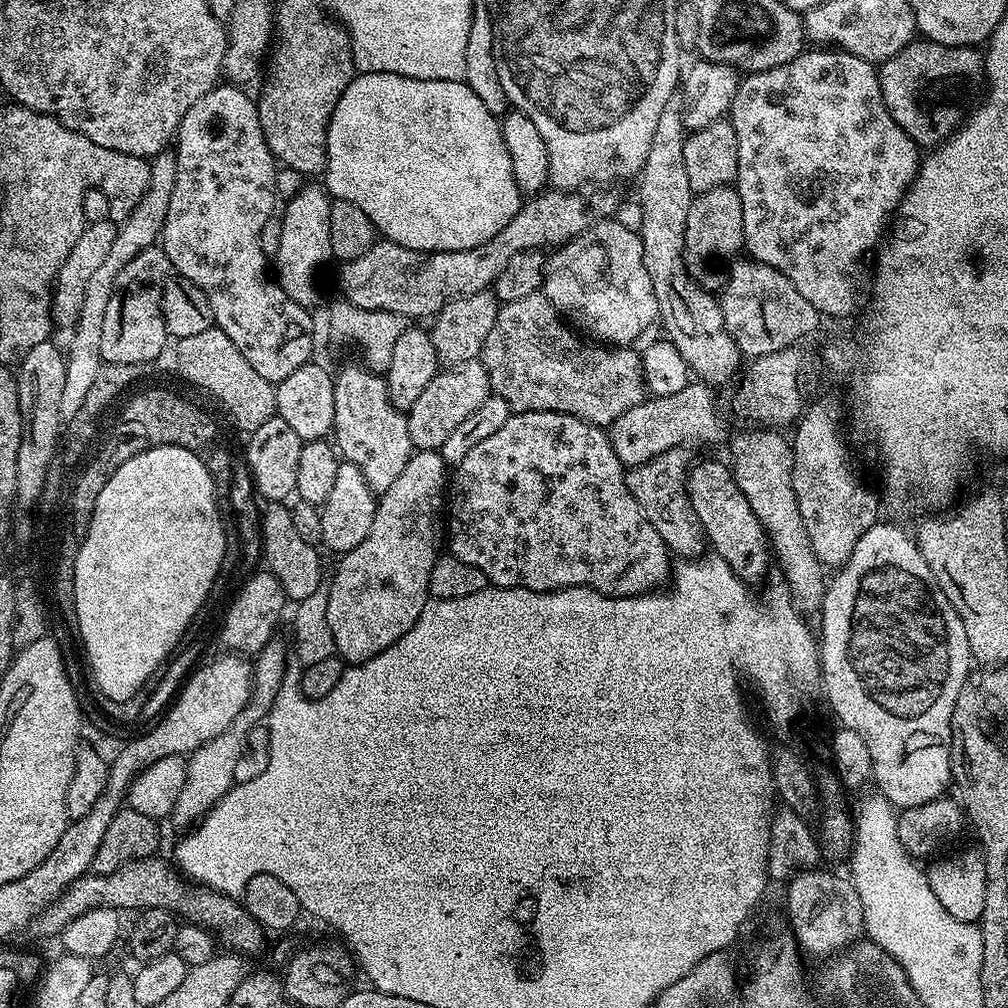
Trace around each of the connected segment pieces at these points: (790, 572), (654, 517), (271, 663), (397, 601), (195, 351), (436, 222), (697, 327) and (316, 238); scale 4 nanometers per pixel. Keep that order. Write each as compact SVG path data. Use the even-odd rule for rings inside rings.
M756 426L751 430L753 432L740 432L737 436L735 433L731 437L732 456L736 459L736 464L731 465L732 473L736 475L742 494L746 494L746 502L750 502L750 510L754 510L760 524L768 533L775 559L776 556L780 559L780 568L784 571L782 580L788 585L793 606L801 614L819 613L824 601L826 568L814 554L810 536L799 513L791 477L792 446L789 437L784 437L783 431L767 426Z
M672 448L654 457L650 462L639 464L637 468L628 468L628 489L638 502L642 514L658 530L662 542L669 553L680 558L696 558L705 551L706 537L704 528L698 522L688 497L688 460L684 448ZM704 548L704 549L703 549Z
M273 638L255 653L252 664L251 700L232 723L231 728L218 734L216 738L206 742L197 752L187 757L186 782L182 786L182 794L178 794L178 802L170 817L171 823L174 822L178 827L184 828L180 830L191 829L197 822L203 820L209 810L232 789L233 784L237 783L236 771L239 770L240 759L244 756L244 731L251 724L256 724L259 720L261 723L267 717L278 690L284 684L284 673L288 671L289 663L290 657L280 638Z
M413 451L410 462L402 470L402 475L390 485L390 490L379 493L374 514L374 526L354 550L343 553L336 564L336 573L331 573L326 587L329 592L326 620L330 634L334 634L336 655L349 665L361 664L394 646L414 622L418 614L428 605L430 570L441 555L442 513L446 508L446 489L450 484L450 468L440 457L439 451Z
M213 326L210 330L202 330L202 334L190 334L190 338L182 338L180 345L181 368L184 369L185 377L191 377L199 384L205 384L217 396L224 397L225 403L233 412L236 412L237 419L245 427L258 430L262 422L276 415L276 385L266 382L246 357L242 350L226 338L226 334L220 328Z
M364 70L353 76L342 98L338 98L338 106L334 106L334 114L328 127L328 167L322 173L322 180L335 199L357 204L383 239L423 252L470 250L470 246L482 246L482 242L490 242L490 238L494 238L494 234L498 234L498 230L502 230L502 226L506 226L506 222L510 222L510 218L518 214L522 203L522 193L518 182L514 180L514 166L510 166L510 153L506 151L500 125L498 117L490 114L486 106L482 106L478 94L474 94L474 90L470 90L470 86L463 80L423 80L406 78L403 74L393 72Z
M683 95L672 96L654 129L654 139L638 177L638 199L642 206L642 230L638 235L642 242L642 266L650 274L650 286L654 286L654 298L658 298L658 320L668 331L667 339L686 358L693 377L717 386L741 371L742 353L728 332L719 299L693 280L684 262L686 214L690 214L694 193L686 178L686 161L682 155L686 139L683 110Z
M309 183L300 191L287 197L284 213L279 217L282 222L282 243L278 245L274 257L274 276L282 290L294 302L303 308L315 309L316 299L320 292L316 289L316 279L320 276L320 267L327 260L333 259L330 246L330 206L333 197L319 183Z

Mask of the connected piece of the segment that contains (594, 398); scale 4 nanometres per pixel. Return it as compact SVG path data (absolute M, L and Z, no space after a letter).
M538 291L526 294L526 298L518 298L518 302L500 305L498 318L494 318L490 334L486 334L486 342L478 359L486 366L493 393L506 398L513 413L565 412L587 424L610 426L618 414L646 399L641 353L632 352L636 350L628 346L601 346L579 338L584 339L565 323L555 306L544 297L543 291Z

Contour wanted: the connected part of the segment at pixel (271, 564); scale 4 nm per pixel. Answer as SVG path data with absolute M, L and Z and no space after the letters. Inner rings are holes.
M272 502L263 509L260 522L262 537L262 560L267 571L278 578L285 597L289 601L299 602L310 596L325 583L324 564L320 561L317 545L306 542L302 534L294 527L291 507L280 502ZM285 507L285 508L284 508Z

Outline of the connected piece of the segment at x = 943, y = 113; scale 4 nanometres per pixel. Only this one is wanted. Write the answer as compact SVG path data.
M916 38L879 65L886 110L921 149L931 150L943 144L964 123L973 103L972 95L986 80L985 57L976 52L979 51L975 47L942 46L933 40Z

